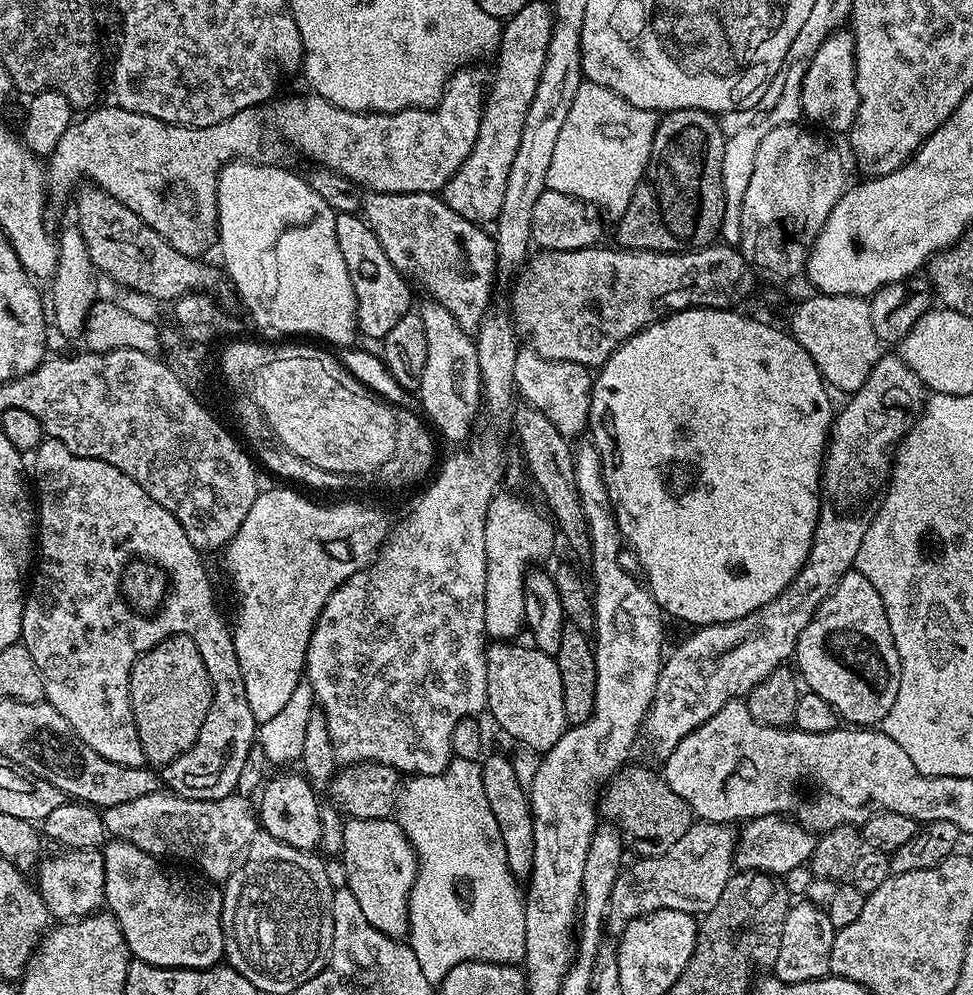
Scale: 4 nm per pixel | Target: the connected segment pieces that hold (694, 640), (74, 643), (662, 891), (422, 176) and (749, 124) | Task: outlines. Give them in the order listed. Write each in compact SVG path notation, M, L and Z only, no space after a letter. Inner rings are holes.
M888 354L881 355L880 360L870 370L869 377L866 378L865 384L856 392L851 393L847 397L848 405L844 409L835 413L832 422L832 431L828 434L828 446L824 454L824 463L820 470L820 513L816 519L816 529L814 530L814 538L810 546L810 554L806 558L806 562L802 566L802 570L798 570L798 574L790 582L790 586L786 586L786 590L782 590L782 594L778 594L770 602L766 602L766 606L756 608L750 614L746 614L742 618L738 618L734 622L726 622L725 624L705 624L697 627L673 652L667 653L666 659L660 665L660 673L658 674L658 686L654 690L654 698L650 710L644 719L644 727L642 729L643 739L648 739L648 744L652 747L652 752L657 756L660 762L668 760L670 754L674 754L674 750L678 746L678 742L682 742L682 738L686 738L686 734L690 734L698 726L705 724L710 718L714 718L714 714L718 714L718 710L722 710L722 706L726 706L726 702L731 700L739 700L747 697L750 690L754 690L754 686L758 686L758 682L762 682L762 678L766 678L771 672L781 667L785 662L793 659L796 651L796 643L802 634L802 630L806 630L806 626L816 617L818 606L822 606L822 602L829 596L831 592L838 586L838 582L846 573L853 571L856 563L856 555L858 554L858 546L862 546L862 538L866 538L866 530L870 526L872 516L877 510L878 501L881 499L882 493L887 485L888 477L892 474L892 462L894 459L894 449L897 444L903 440L908 429L912 427L914 418L919 416L922 411L922 405L926 400L926 389L920 383L914 370L907 365L901 355Z
M44 438L41 441L32 458L30 472L31 475L32 472L36 475L34 492L38 497L38 559L35 561L34 575L31 577L30 587L24 598L20 640L26 646L26 650L30 650L30 658L34 658L34 666L38 666L38 670L42 674L44 700L52 704L54 710L58 710L58 714L62 714L62 718L66 718L72 733L78 738L82 738L82 742L86 742L86 746L90 746L90 750L94 750L94 754L102 754L102 758L106 758L110 762L118 762L122 766L145 767L144 751L138 738L138 726L134 722L134 714L130 706L130 670L143 652L149 652L154 646L158 646L158 642L162 642L168 636L177 636L178 634L192 636L194 646L198 646L198 654L202 654L202 658L208 661L209 665L214 666L212 672L214 687L210 702L210 714L206 714L206 722L202 722L202 730L198 734L194 746L190 750L186 750L186 754L182 754L174 762L163 765L162 784L167 791L187 800L217 800L233 795L237 791L236 783L239 782L240 775L243 774L244 767L248 764L248 755L251 754L252 748L254 752L254 745L258 740L258 725L254 714L250 714L250 705L246 702L246 686L242 686L242 670L238 666L238 654L232 649L229 621L226 622L218 616L216 610L216 592L212 589L212 580L208 577L207 570L204 569L205 557L190 542L190 538L186 534L186 530L182 530L178 518L174 514L170 514L170 510L158 506L158 502L154 502L154 498L150 498L150 494L146 494L146 490L142 490L142 486L138 486L138 482L134 482L134 478L130 478L122 470L118 470L118 466L110 466L110 462L102 462L94 458L82 458L78 454L66 450L66 446L61 440L51 438ZM137 558L160 565L167 572L169 581L180 580L180 585L177 588L175 585L169 591L155 614L137 612L124 599L124 593L121 591L121 577L124 575L124 570Z
M694 826L686 830L670 850L637 859L637 864L629 863L618 874L610 894L607 931L619 934L629 920L637 920L658 910L682 910L693 914L714 910L714 906L718 906L718 898L722 898L722 890L726 890L726 882L734 875L738 836L732 831L728 826Z
M457 70L450 77L444 96L435 108L404 108L400 112L351 112L334 106L326 98L307 94L304 97L292 96L289 100L277 99L259 108L247 108L234 114L234 118L226 118L226 122L218 122L214 126L191 128L181 124L167 124L153 116L131 112L119 106L96 106L81 115L84 117L81 120L79 117L66 130L66 134L62 134L46 168L48 183L55 195L57 192L64 196L68 191L71 193L85 176L88 179L85 181L103 192L109 192L118 198L118 202L122 202L122 206L134 210L134 214L138 214L142 222L151 226L159 236L166 238L174 250L200 258L211 244L213 247L218 236L216 191L222 169L237 158L253 162L272 158L276 148L283 144L289 144L294 151L313 160L313 165L329 168L339 176L350 178L364 190L439 193L471 155L482 122L486 80L478 73L468 71L472 70Z
M776 98L770 100L760 100L759 104L766 106L757 106L755 108L739 108L736 112L726 112L719 117L722 126L722 134L724 135L724 157L722 158L722 190L724 191L724 217L722 218L722 226L720 227L720 236L723 243L733 246L739 245L742 238L742 200L746 195L746 188L750 183L750 176L754 171L754 158L758 151L758 146L762 143L762 138L769 134L770 130L778 127L778 110L772 108L772 102ZM774 110L774 122L772 118L768 118L766 112Z

